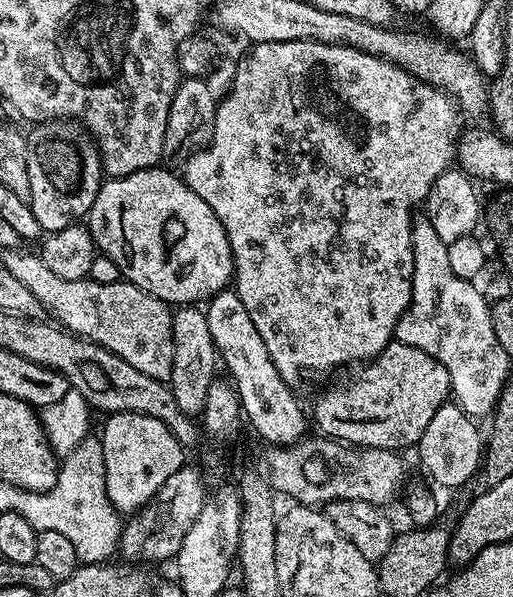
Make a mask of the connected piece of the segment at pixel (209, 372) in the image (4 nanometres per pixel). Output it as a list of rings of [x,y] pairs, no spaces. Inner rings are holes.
[[[181,306],[173,312],[172,338],[174,339],[174,364],[171,367],[169,389],[174,401],[188,416],[203,414],[209,389],[215,380],[218,354],[205,312],[197,306]],[[200,309],[200,310],[199,310]]]

